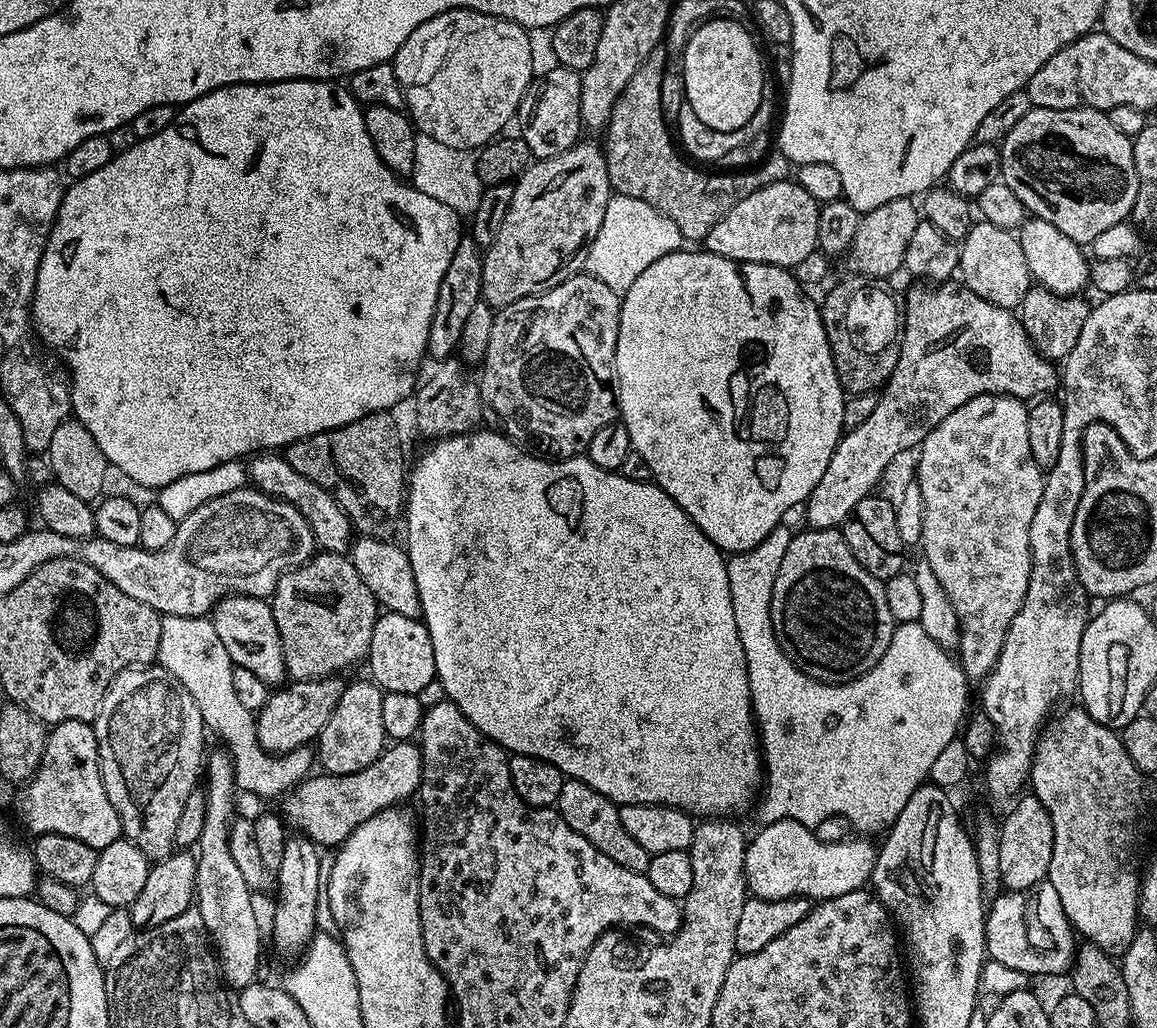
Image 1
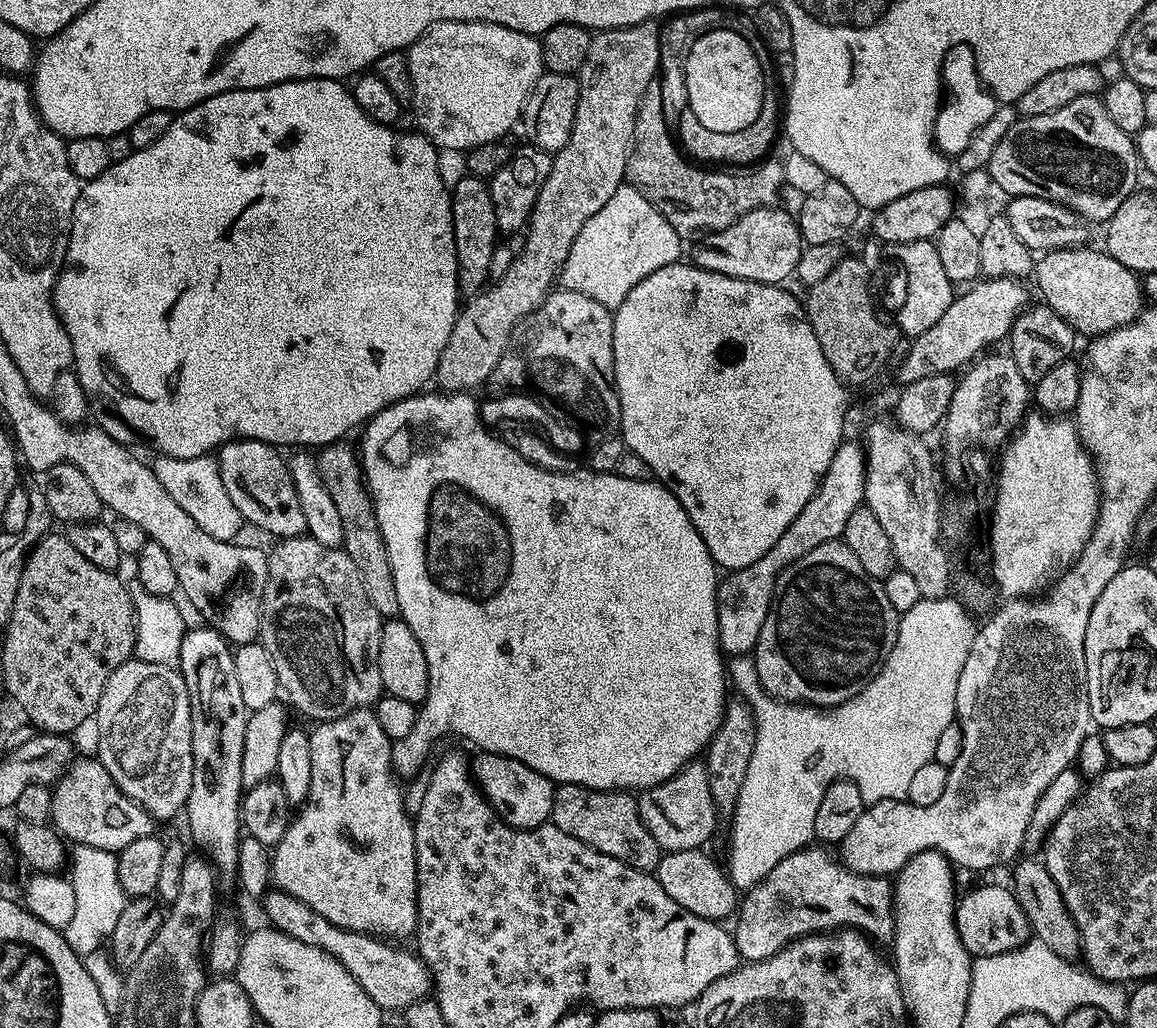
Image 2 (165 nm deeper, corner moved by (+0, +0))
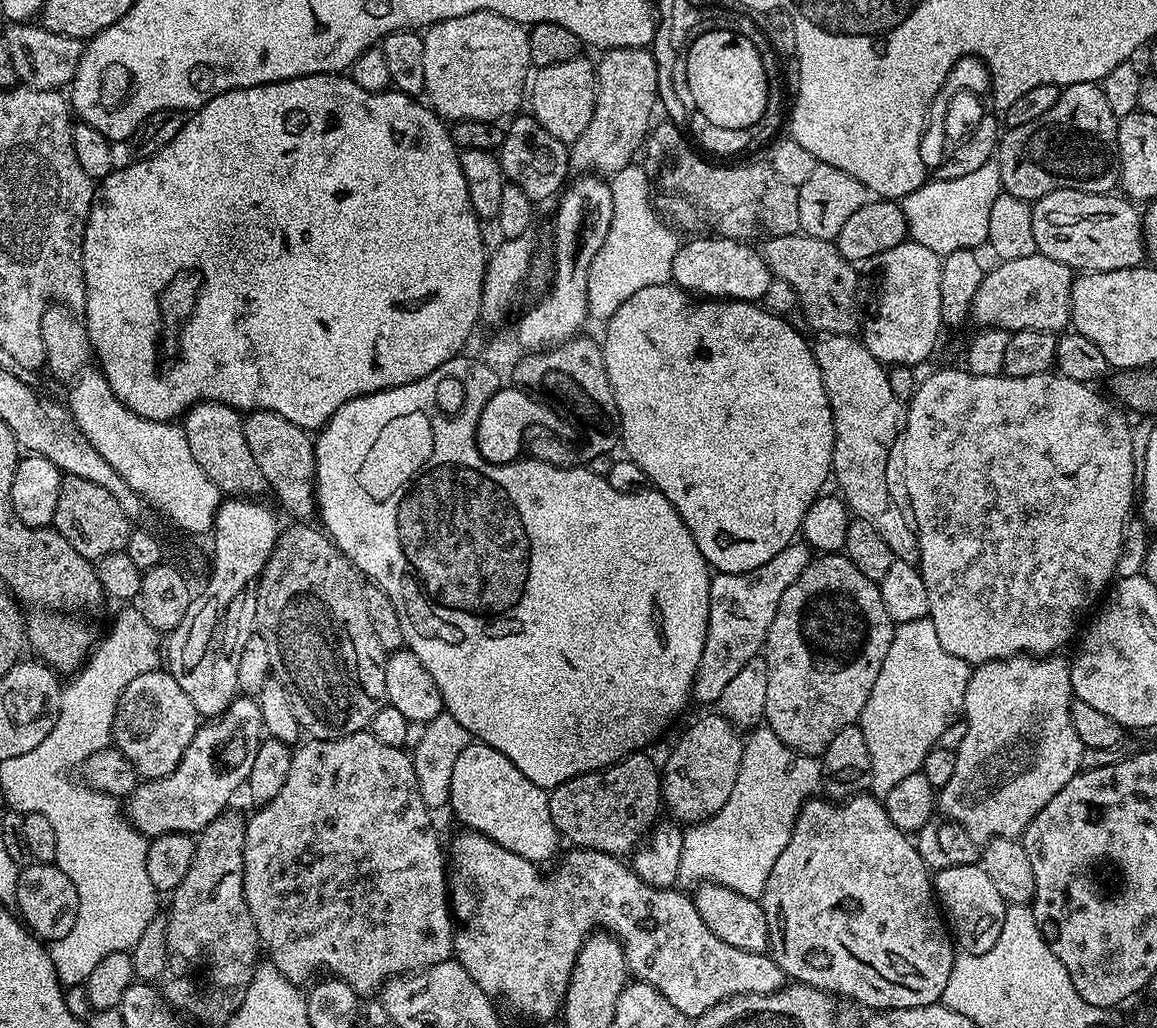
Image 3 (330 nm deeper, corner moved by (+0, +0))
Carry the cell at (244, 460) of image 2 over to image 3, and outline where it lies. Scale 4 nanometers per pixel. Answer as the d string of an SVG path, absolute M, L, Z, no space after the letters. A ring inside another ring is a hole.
M203 400L188 409L182 427L195 462L208 480L220 488L221 493L232 498L260 498L263 492L269 491L262 470L258 470L258 462L254 462L254 454L250 454L244 421L239 411L214 400Z

